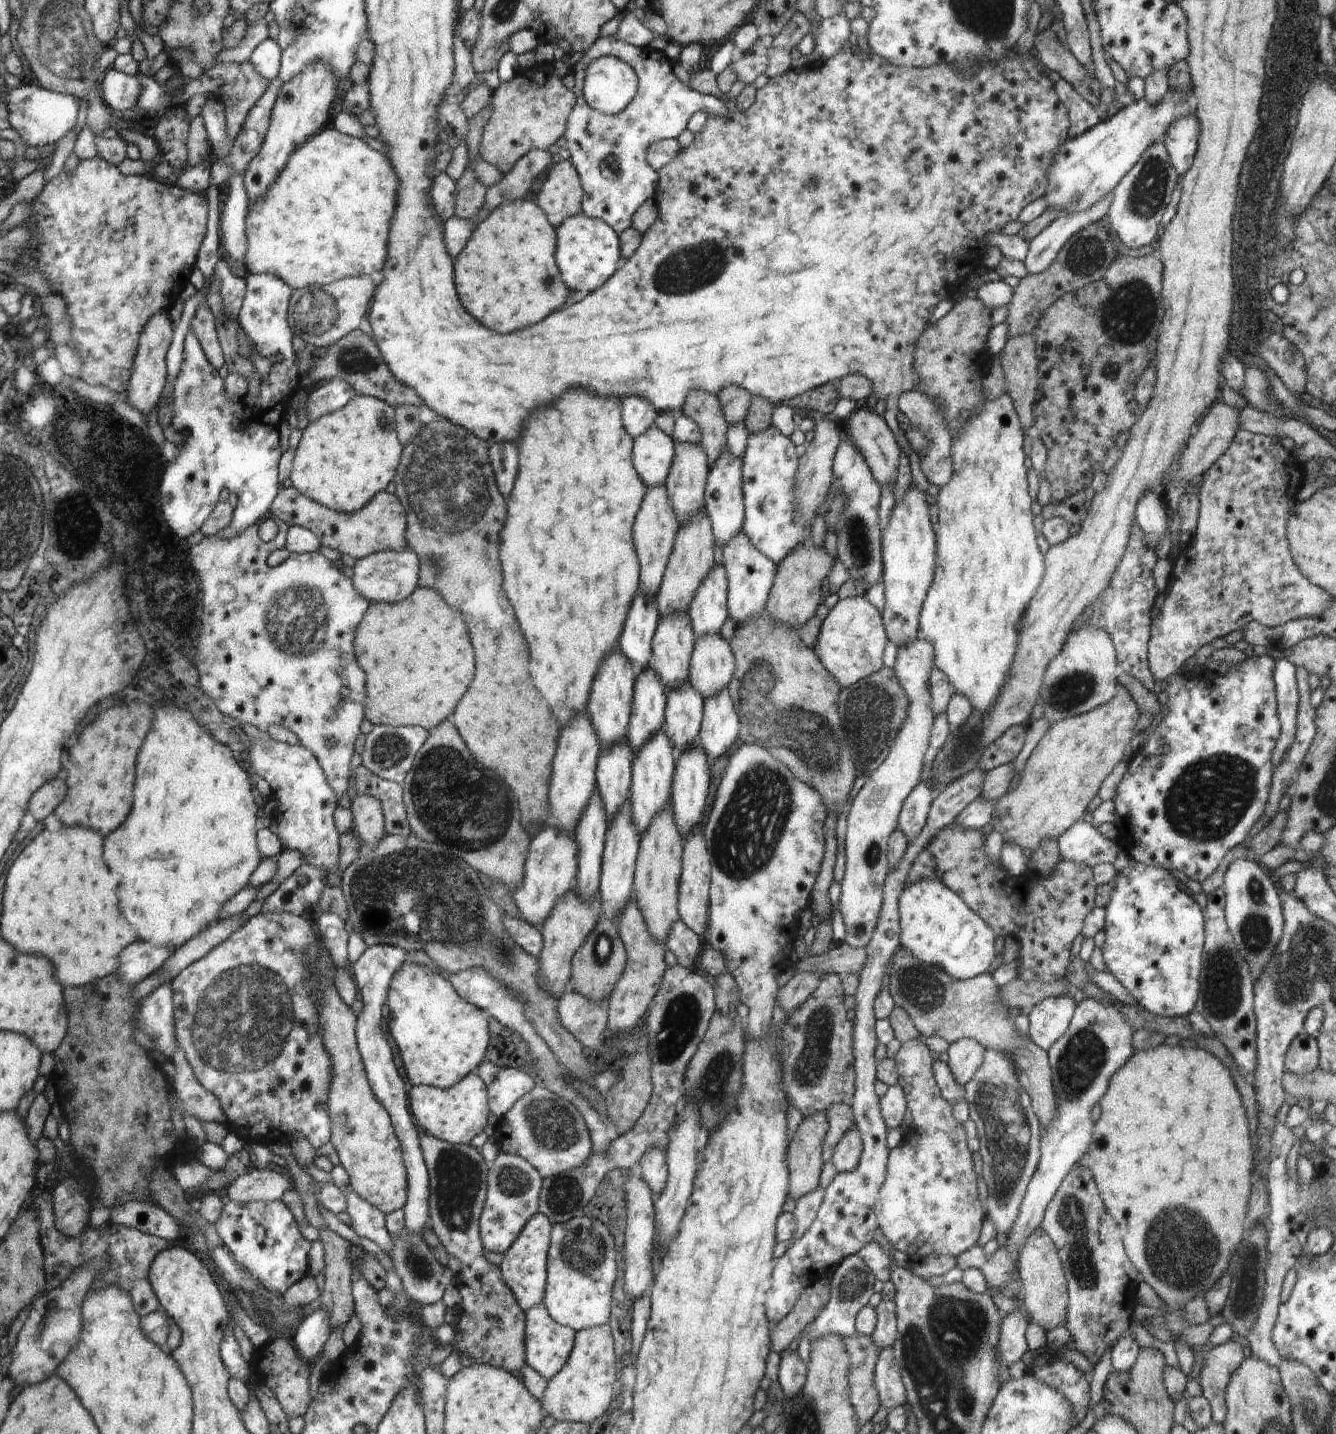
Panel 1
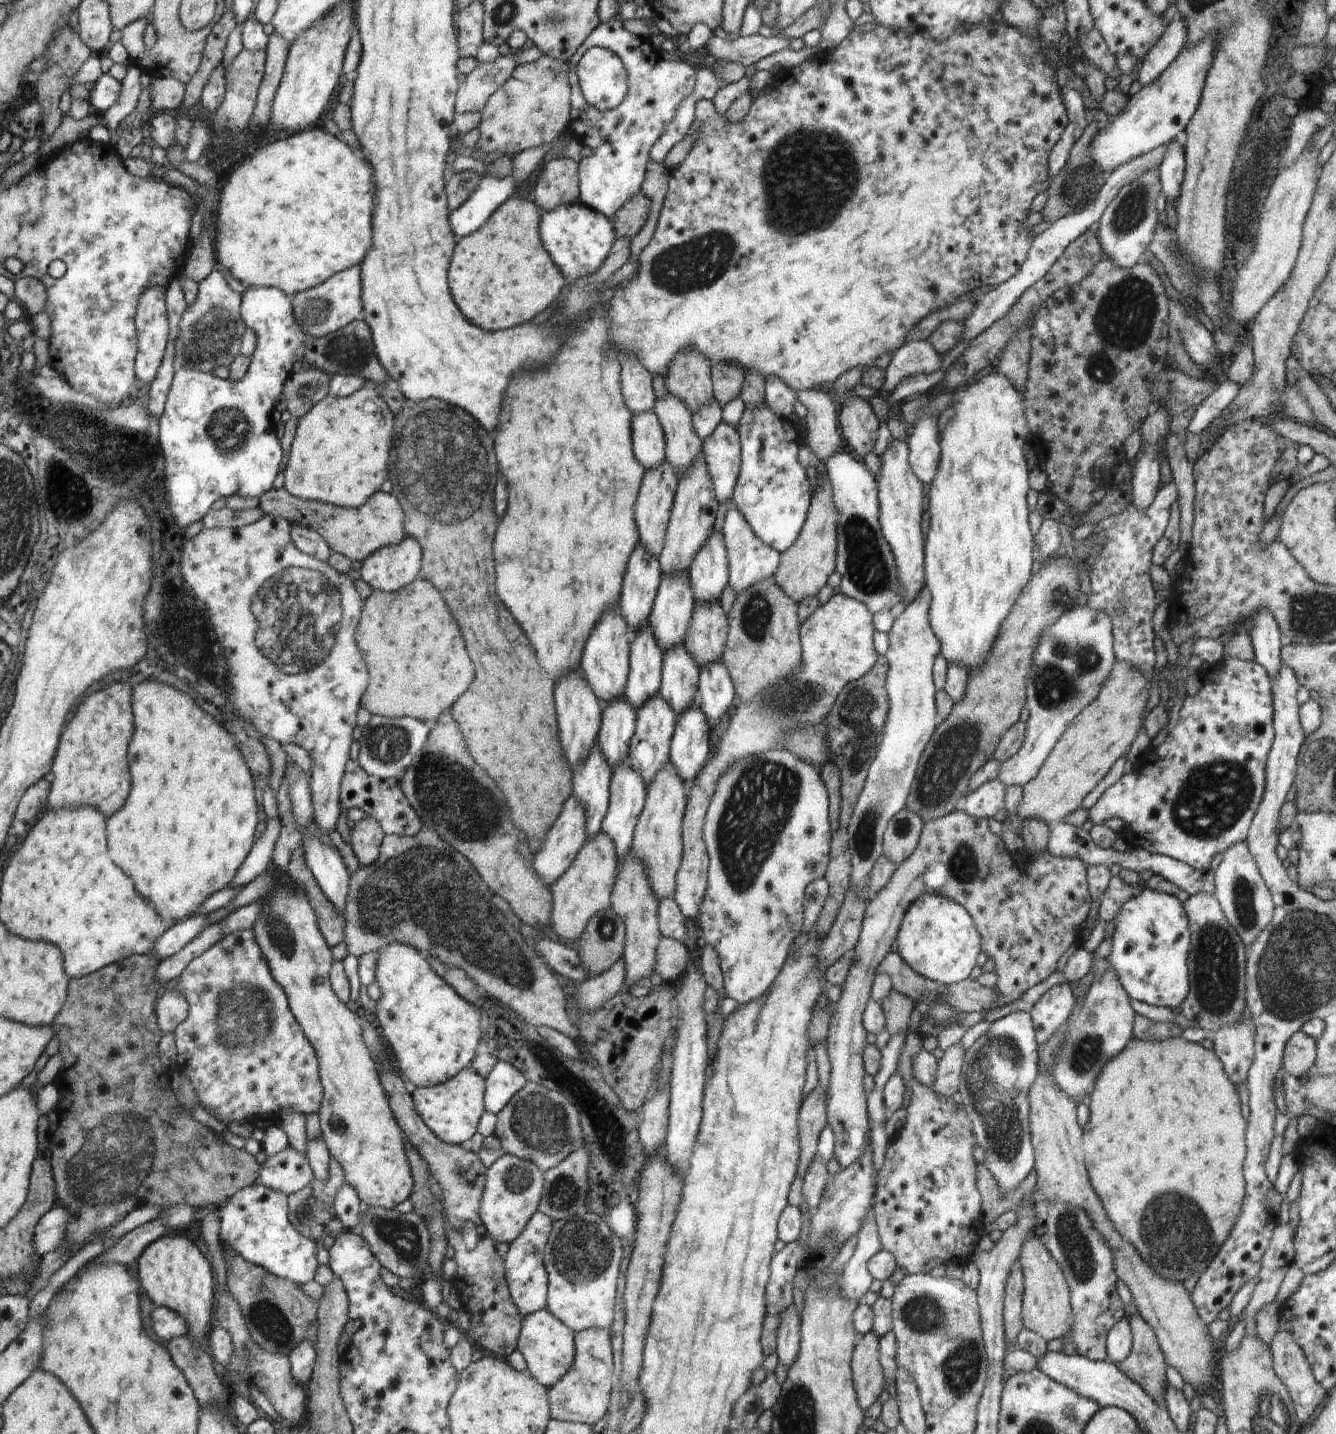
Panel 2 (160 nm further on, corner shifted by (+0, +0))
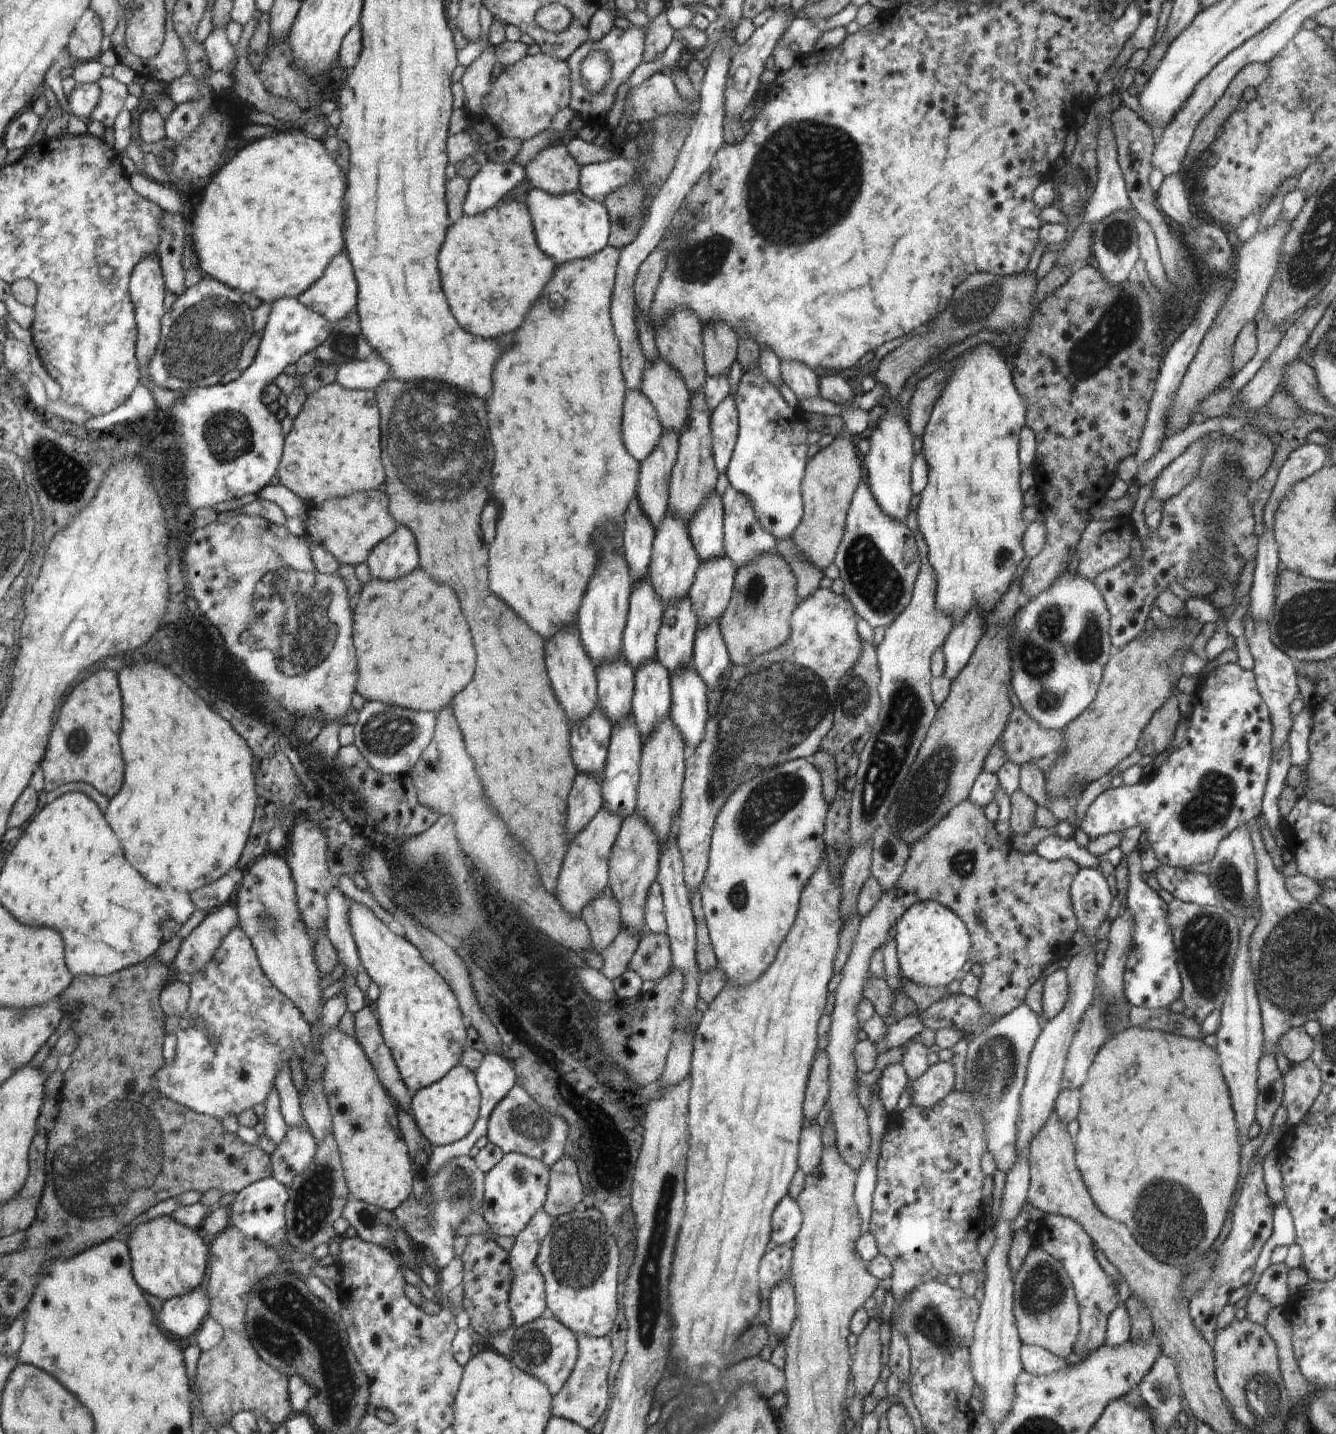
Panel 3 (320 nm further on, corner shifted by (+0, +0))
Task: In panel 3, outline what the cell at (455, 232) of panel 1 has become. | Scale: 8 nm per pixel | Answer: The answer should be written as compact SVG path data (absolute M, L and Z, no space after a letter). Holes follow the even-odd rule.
M487 161L469 180L463 214L474 216L502 202L502 198L526 177L523 167L516 161Z

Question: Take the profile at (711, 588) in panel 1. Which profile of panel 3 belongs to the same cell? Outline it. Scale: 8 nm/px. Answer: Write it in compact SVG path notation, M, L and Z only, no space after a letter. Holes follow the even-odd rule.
M711 492L698 514L687 522L692 544L702 561L726 554L723 544L723 502L721 495Z

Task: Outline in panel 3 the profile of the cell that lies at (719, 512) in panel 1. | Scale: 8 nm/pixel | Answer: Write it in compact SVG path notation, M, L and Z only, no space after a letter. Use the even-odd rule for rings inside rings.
M730 394L711 412L711 433L714 437L716 468L727 472L739 436L739 412Z

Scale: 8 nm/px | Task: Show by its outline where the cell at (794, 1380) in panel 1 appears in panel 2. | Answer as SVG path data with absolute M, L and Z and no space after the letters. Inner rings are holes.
M792 1306L780 1313L779 1317L775 1351L778 1354L779 1362L789 1368L799 1351L801 1316Z

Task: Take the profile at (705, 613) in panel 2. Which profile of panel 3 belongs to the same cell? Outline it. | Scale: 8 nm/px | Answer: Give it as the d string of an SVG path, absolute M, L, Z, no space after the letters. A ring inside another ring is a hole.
M726 554L701 560L690 590L700 625L716 623L732 598L738 568Z

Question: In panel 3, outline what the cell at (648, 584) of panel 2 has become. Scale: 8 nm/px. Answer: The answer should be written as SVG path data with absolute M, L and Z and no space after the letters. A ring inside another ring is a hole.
M637 496L628 502L622 523L623 547L631 565L632 578L637 583L642 577L648 577L655 526L642 510Z

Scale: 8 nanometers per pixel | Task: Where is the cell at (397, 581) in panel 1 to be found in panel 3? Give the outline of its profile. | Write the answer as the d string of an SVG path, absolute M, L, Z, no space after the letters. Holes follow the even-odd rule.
M400 526L400 532L396 530L374 548L366 563L374 579L396 580L412 572L418 568L414 534L406 526Z

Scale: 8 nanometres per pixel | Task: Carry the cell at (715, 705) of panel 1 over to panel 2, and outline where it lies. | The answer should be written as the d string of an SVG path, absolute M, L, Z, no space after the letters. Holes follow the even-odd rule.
M722 659L699 667L698 705L709 719L718 720L732 704L734 687L731 673Z

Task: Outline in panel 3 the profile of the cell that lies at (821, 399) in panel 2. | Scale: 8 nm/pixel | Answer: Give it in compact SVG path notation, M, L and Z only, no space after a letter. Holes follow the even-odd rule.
M782 359L779 364L781 380L797 398L819 396L819 376L809 366L796 359Z

